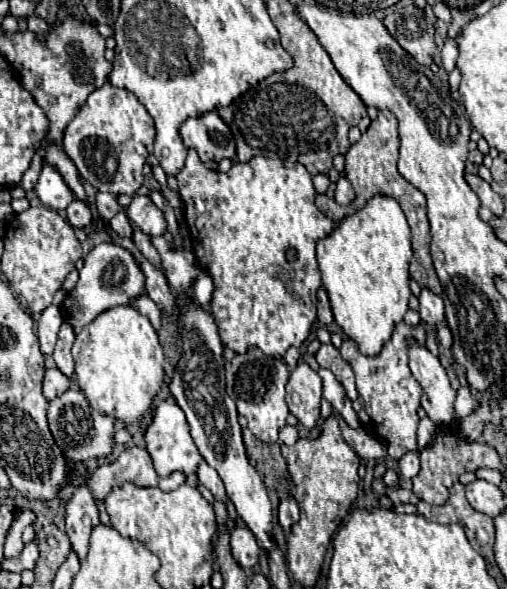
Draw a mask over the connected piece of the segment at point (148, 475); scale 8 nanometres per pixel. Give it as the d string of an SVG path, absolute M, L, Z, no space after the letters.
M129 447L111 465L101 465L95 473L87 475L87 485L95 499L103 501L111 487L133 481L139 487L157 487L157 473L145 449Z

